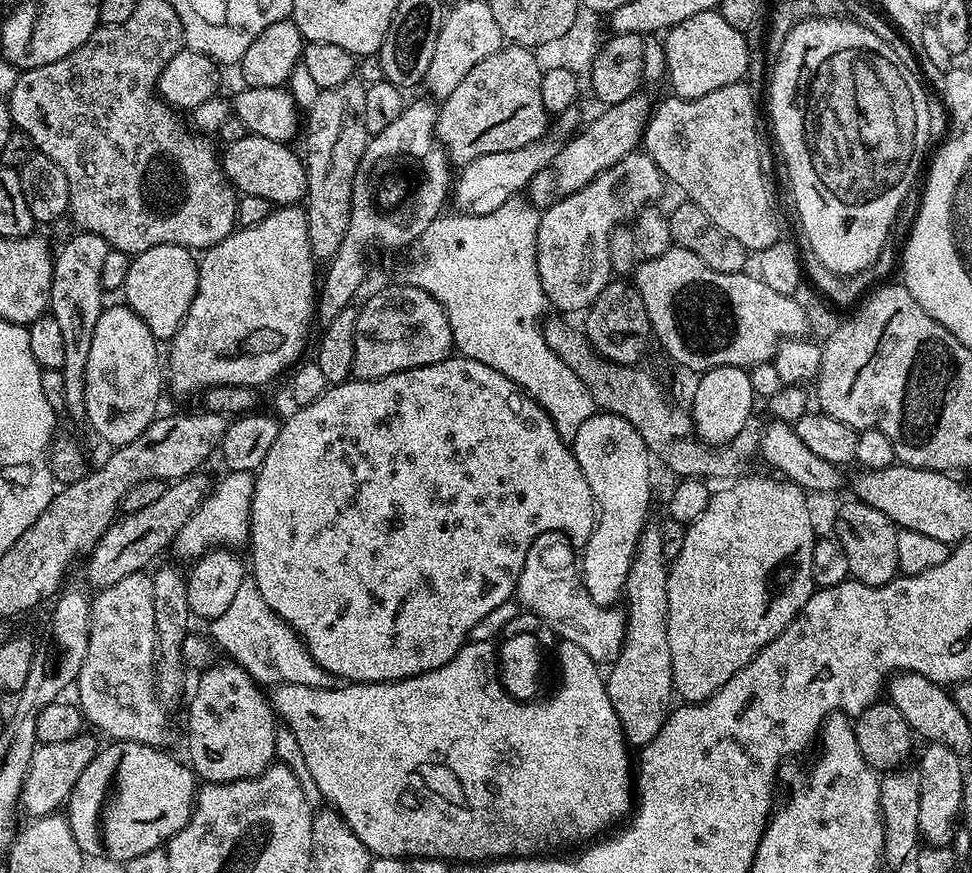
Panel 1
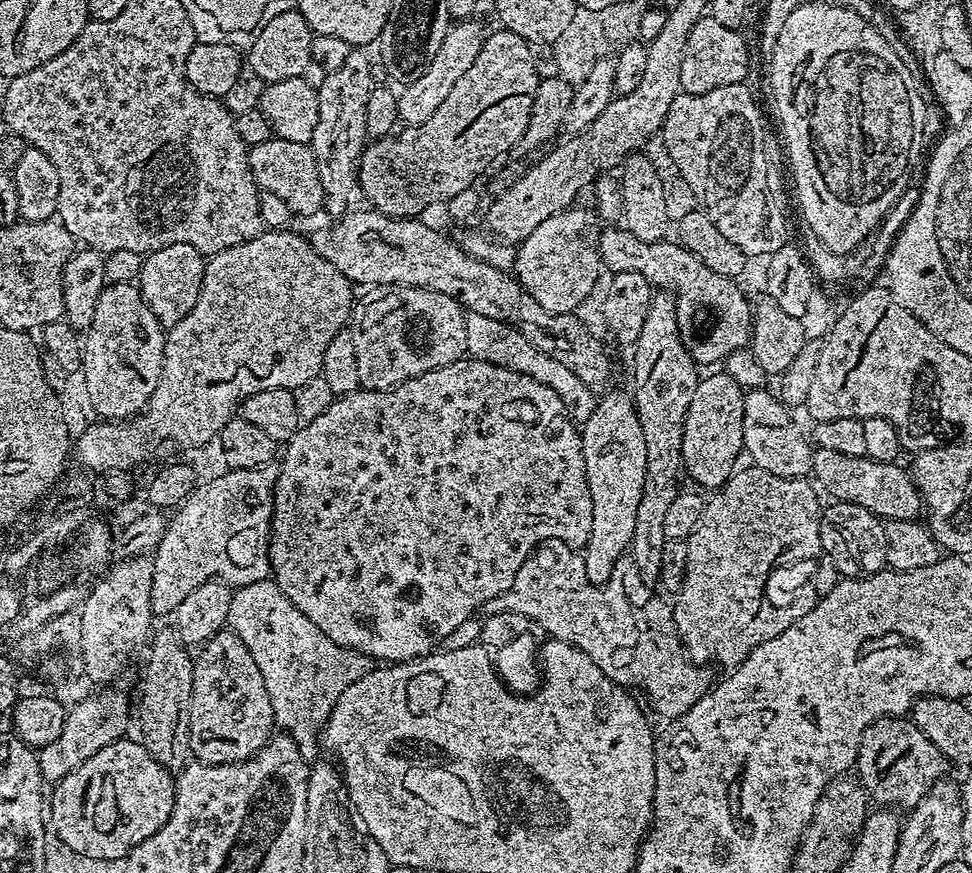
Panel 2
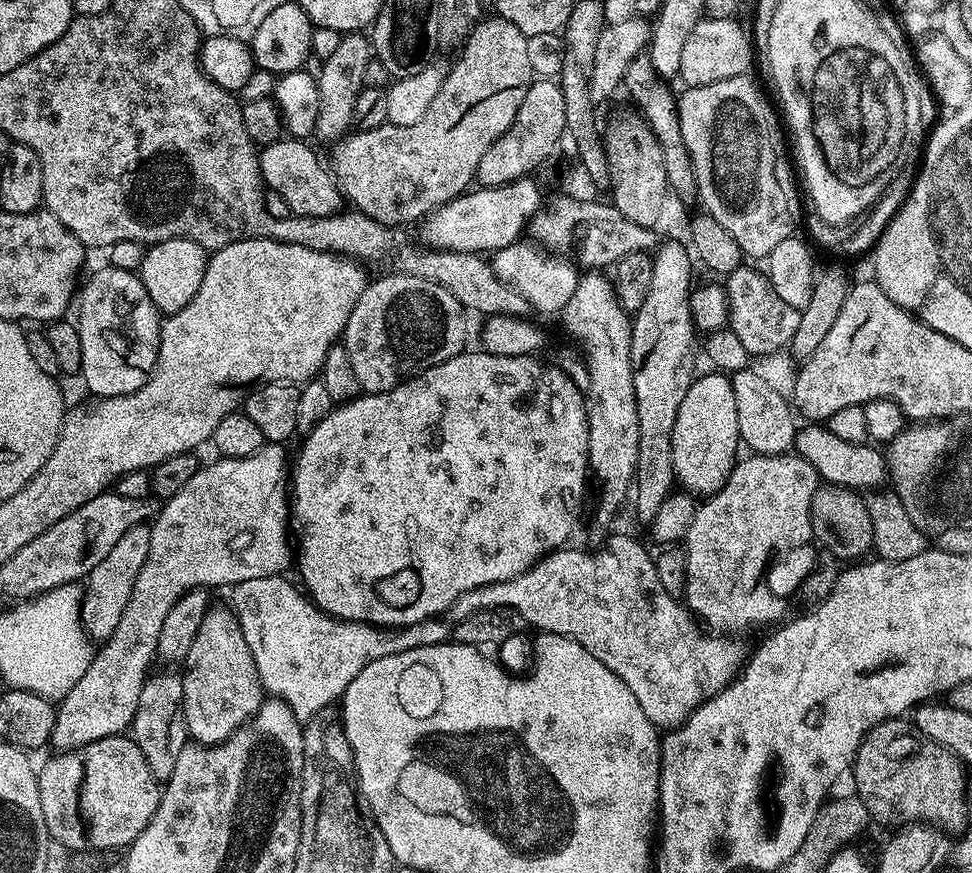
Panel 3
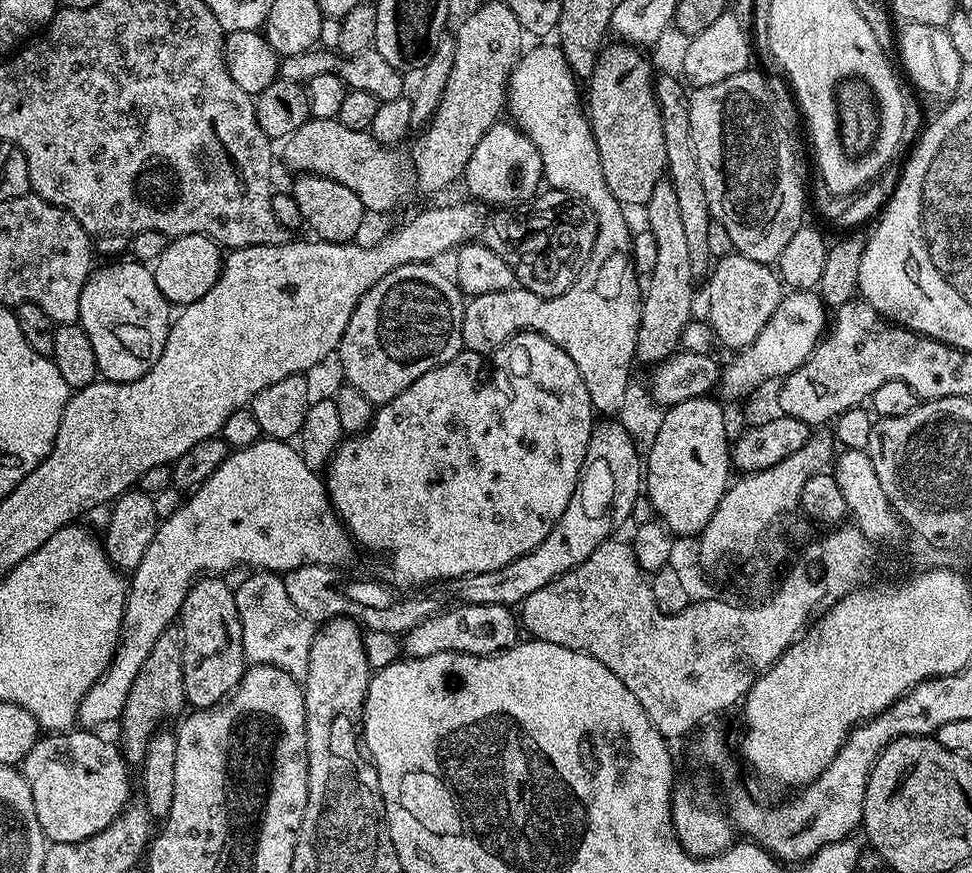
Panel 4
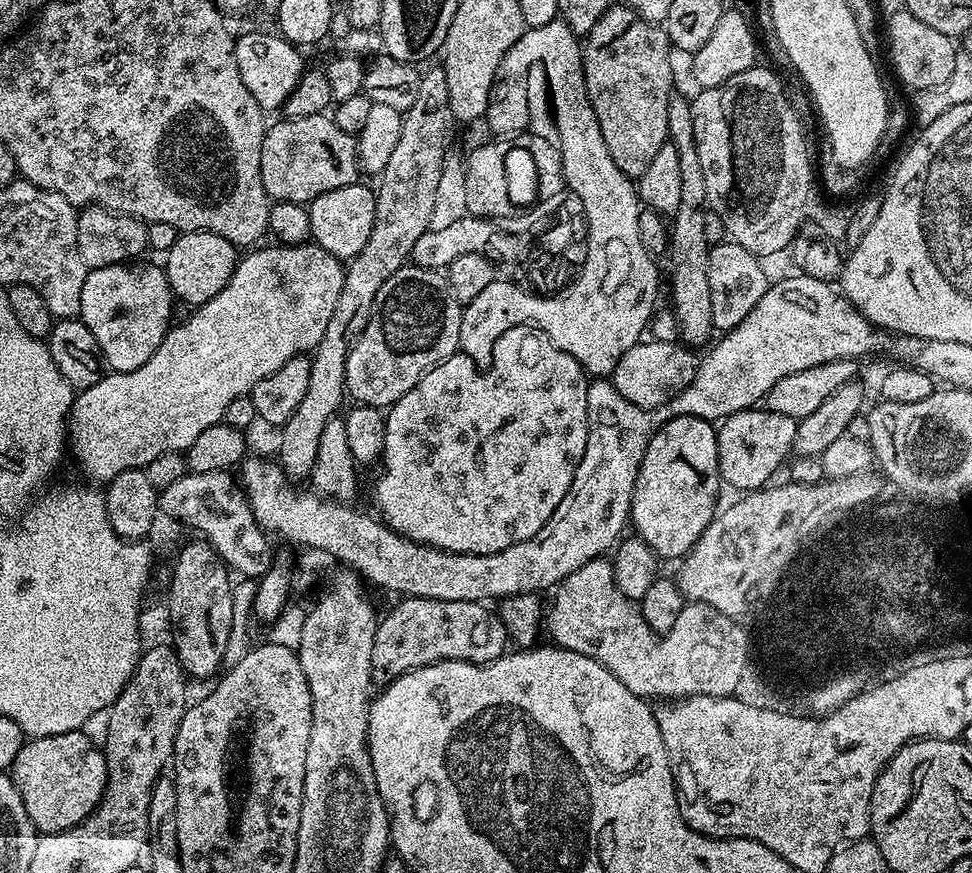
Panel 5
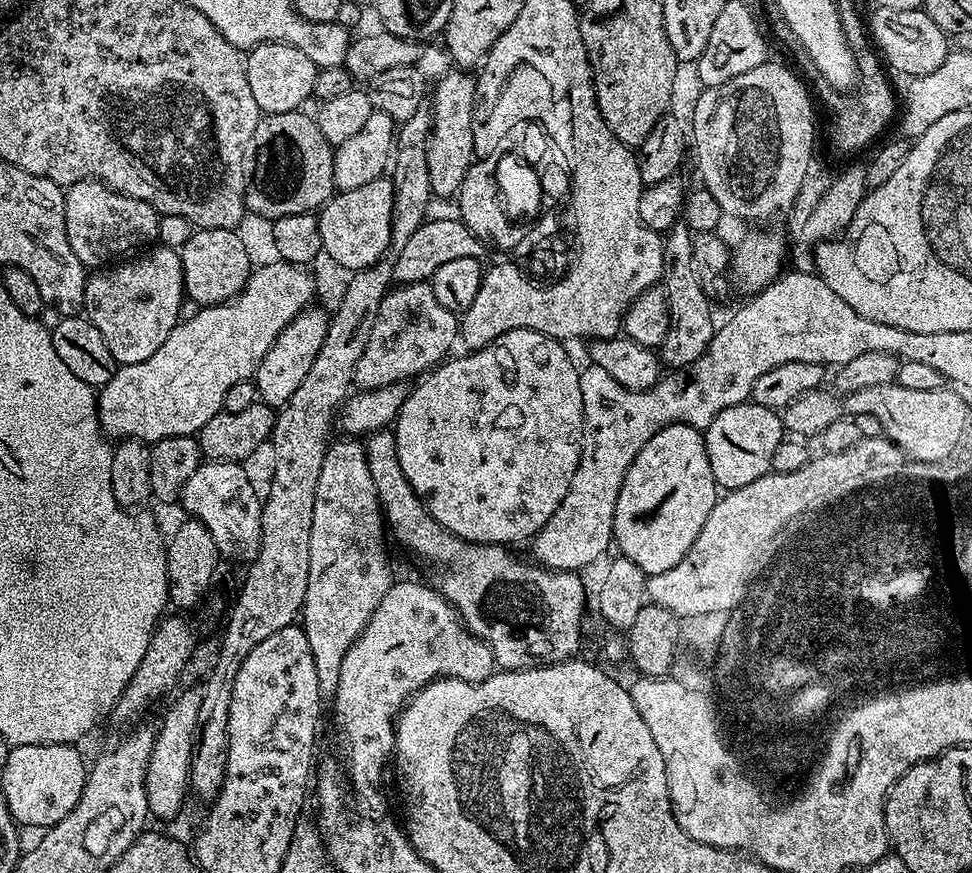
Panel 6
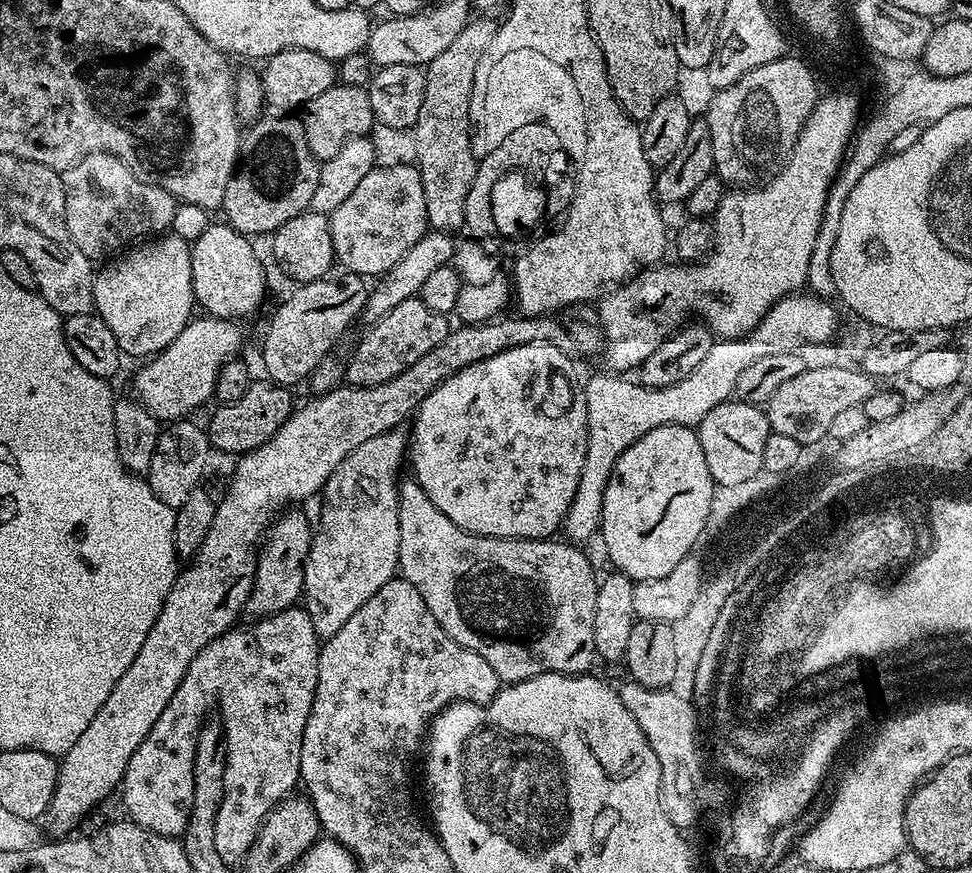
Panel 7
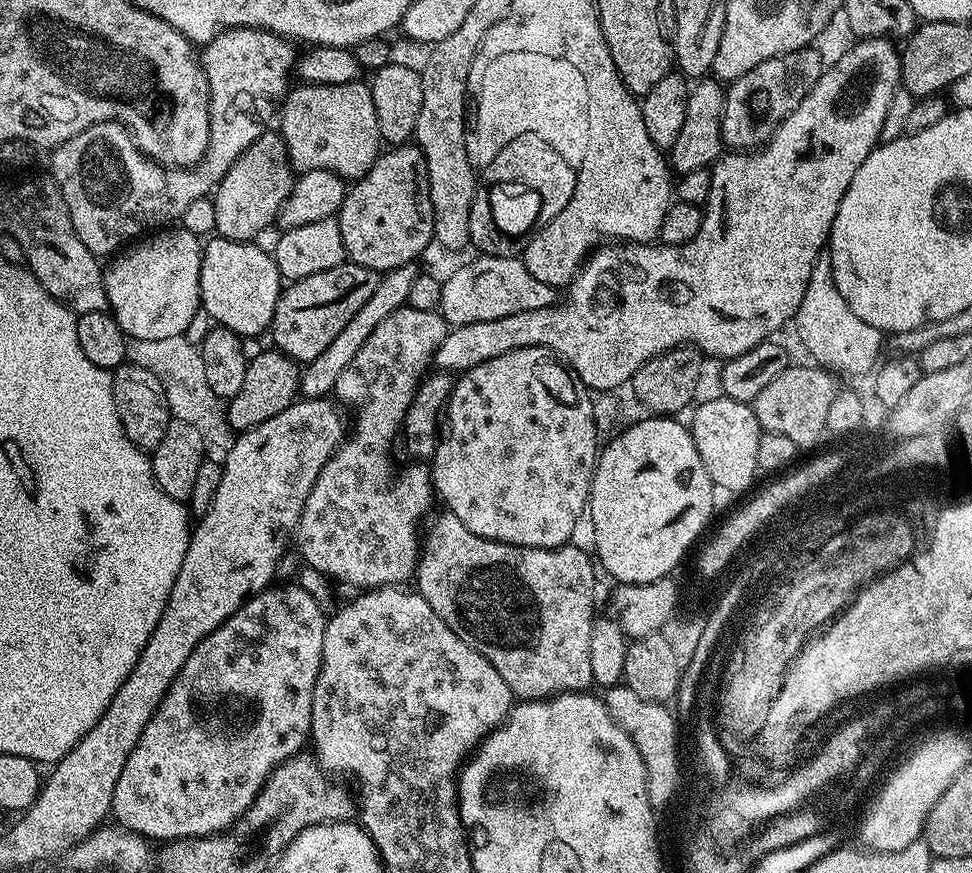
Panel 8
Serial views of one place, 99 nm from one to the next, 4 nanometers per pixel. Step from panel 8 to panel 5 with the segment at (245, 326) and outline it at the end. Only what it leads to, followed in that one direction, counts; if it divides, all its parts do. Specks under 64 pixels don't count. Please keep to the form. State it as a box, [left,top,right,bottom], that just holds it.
[162,232,238,306]

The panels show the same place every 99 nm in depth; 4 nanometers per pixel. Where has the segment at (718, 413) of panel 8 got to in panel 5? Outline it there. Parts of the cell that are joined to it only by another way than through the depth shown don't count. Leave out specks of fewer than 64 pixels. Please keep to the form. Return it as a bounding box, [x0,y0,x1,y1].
[716,406,797,490]

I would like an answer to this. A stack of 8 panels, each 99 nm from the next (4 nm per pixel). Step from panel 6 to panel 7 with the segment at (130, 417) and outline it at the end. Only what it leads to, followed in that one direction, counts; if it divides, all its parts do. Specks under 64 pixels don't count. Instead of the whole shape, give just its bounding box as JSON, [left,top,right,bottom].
[135,315,244,422]

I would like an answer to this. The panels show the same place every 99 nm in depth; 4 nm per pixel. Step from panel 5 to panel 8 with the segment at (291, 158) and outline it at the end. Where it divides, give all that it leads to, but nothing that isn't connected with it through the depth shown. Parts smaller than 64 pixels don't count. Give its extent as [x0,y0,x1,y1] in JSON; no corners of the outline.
[214,130,294,242]

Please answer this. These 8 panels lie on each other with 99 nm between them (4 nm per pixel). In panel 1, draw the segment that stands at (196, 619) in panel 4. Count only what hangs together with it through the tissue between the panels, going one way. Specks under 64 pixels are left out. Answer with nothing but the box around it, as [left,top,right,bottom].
[188,662,278,784]

